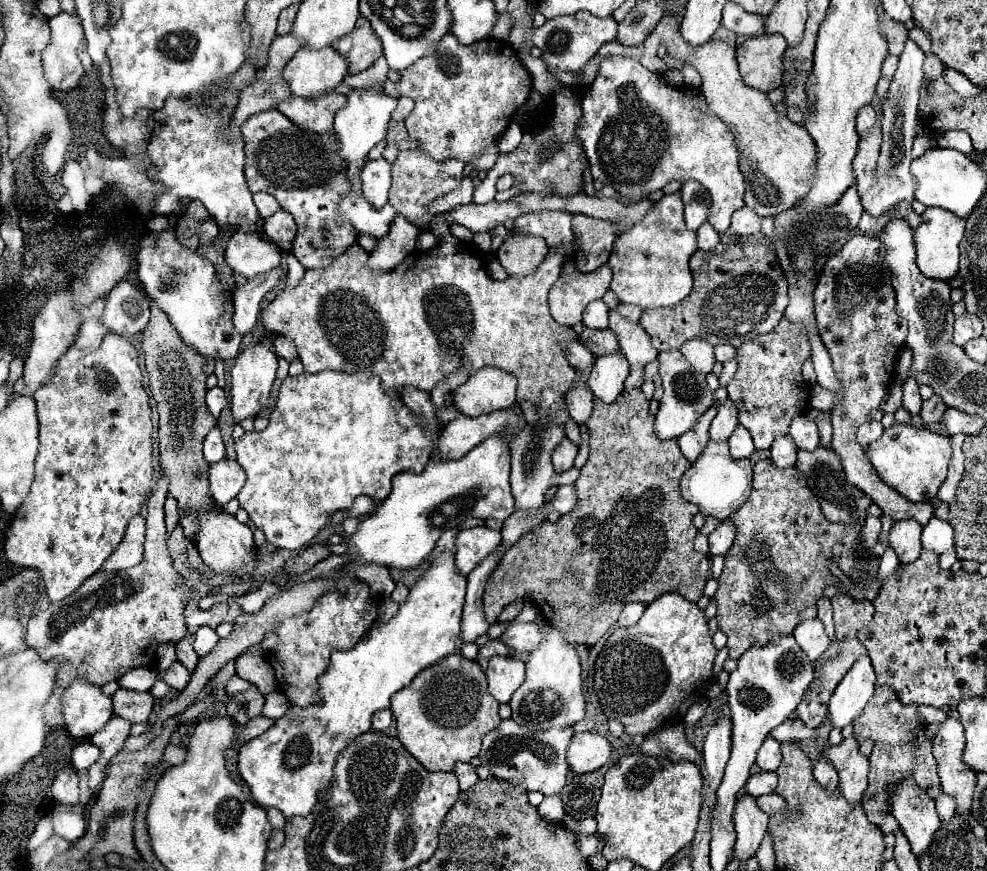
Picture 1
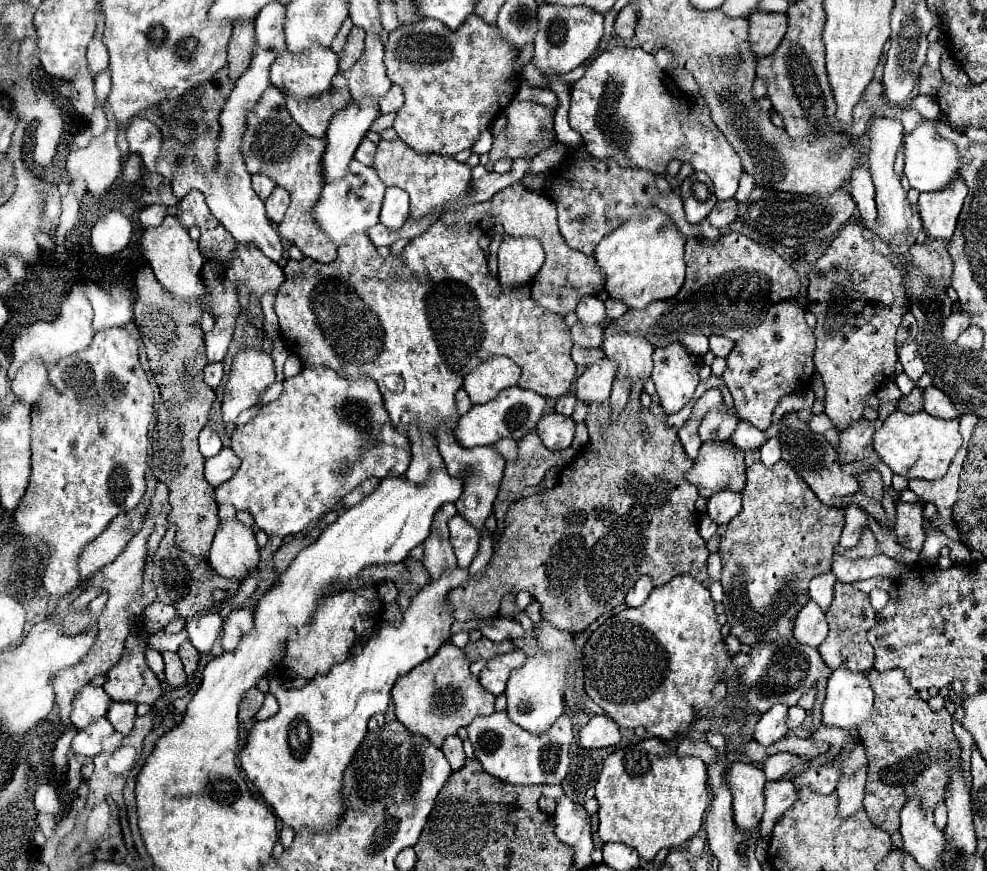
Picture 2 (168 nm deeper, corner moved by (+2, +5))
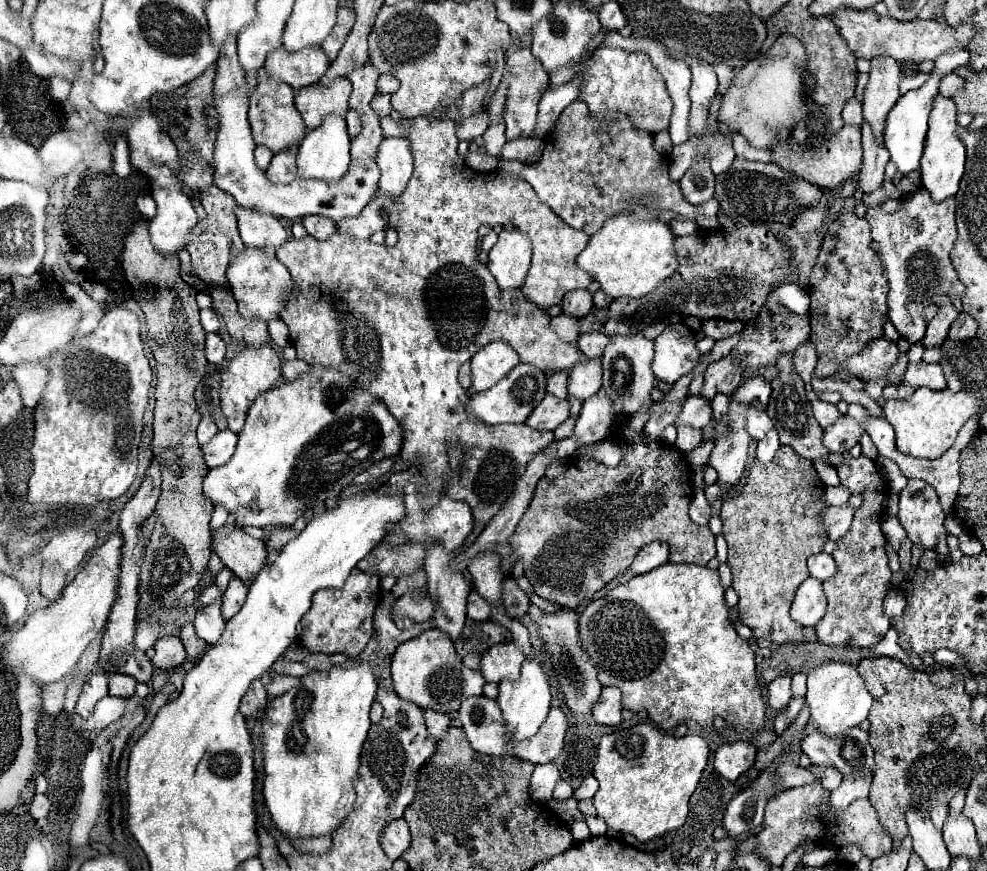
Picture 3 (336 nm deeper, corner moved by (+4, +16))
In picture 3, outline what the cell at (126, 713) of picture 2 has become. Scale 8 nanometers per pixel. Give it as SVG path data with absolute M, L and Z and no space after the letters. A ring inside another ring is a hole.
M109 674L109 694L113 696L123 696L123 698L129 698L135 694L135 684L137 680L133 676L127 676L127 674Z

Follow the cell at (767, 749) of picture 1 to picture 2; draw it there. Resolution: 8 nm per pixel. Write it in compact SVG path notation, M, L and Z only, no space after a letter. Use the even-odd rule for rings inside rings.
M771 707L769 713L761 715L759 723L753 729L753 739L757 743L761 743L763 747L769 747L773 743L777 743L779 739L785 737L787 727L785 727L785 719L787 719L787 707Z

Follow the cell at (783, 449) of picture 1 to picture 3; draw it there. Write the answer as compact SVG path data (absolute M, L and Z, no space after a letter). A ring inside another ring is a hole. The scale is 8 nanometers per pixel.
M771 430L763 440L759 440L759 442L757 442L757 460L759 460L759 462L763 462L763 464L771 462L779 446L781 446L781 444L779 444L777 432L775 432L775 430Z

